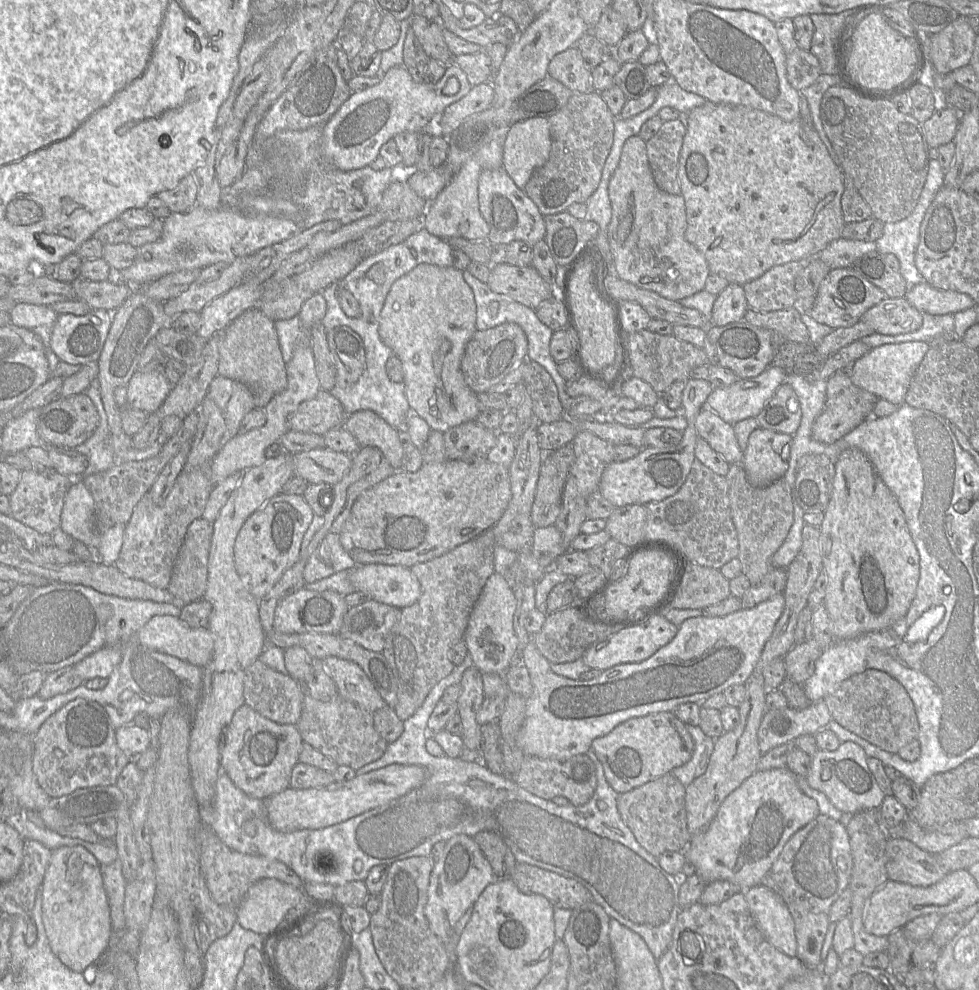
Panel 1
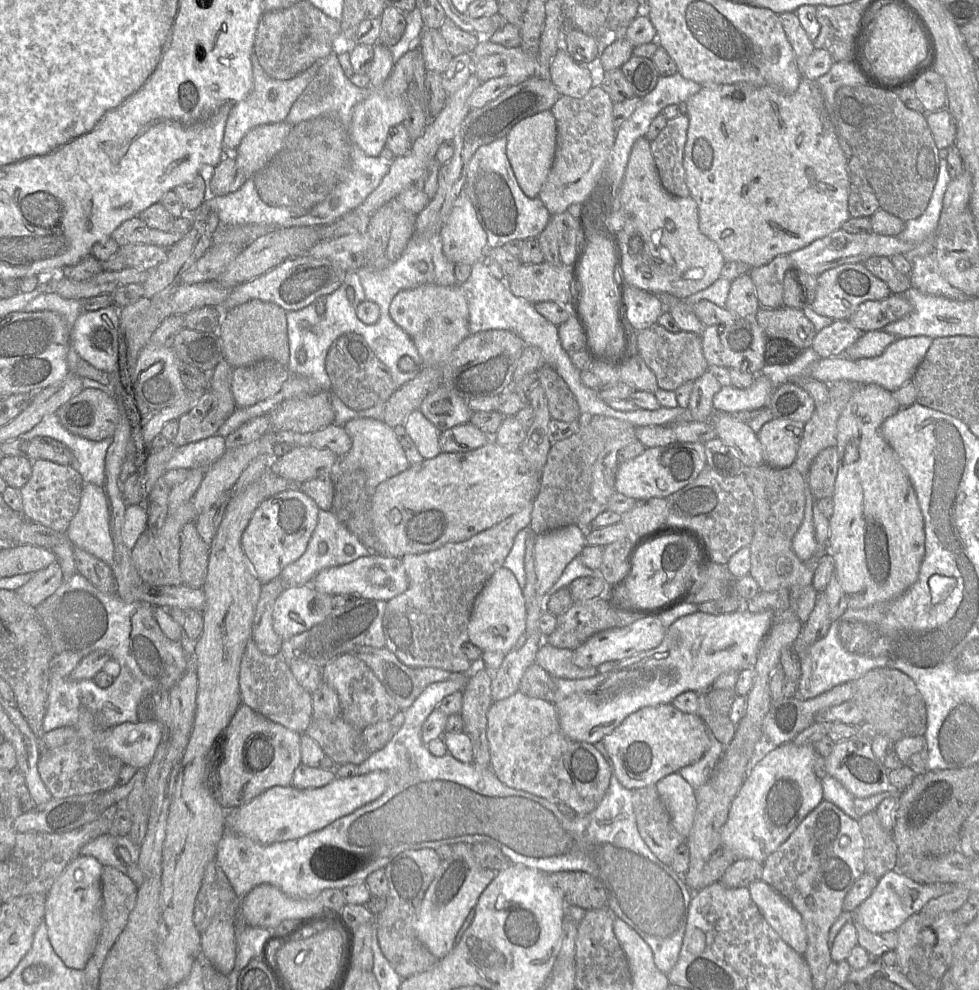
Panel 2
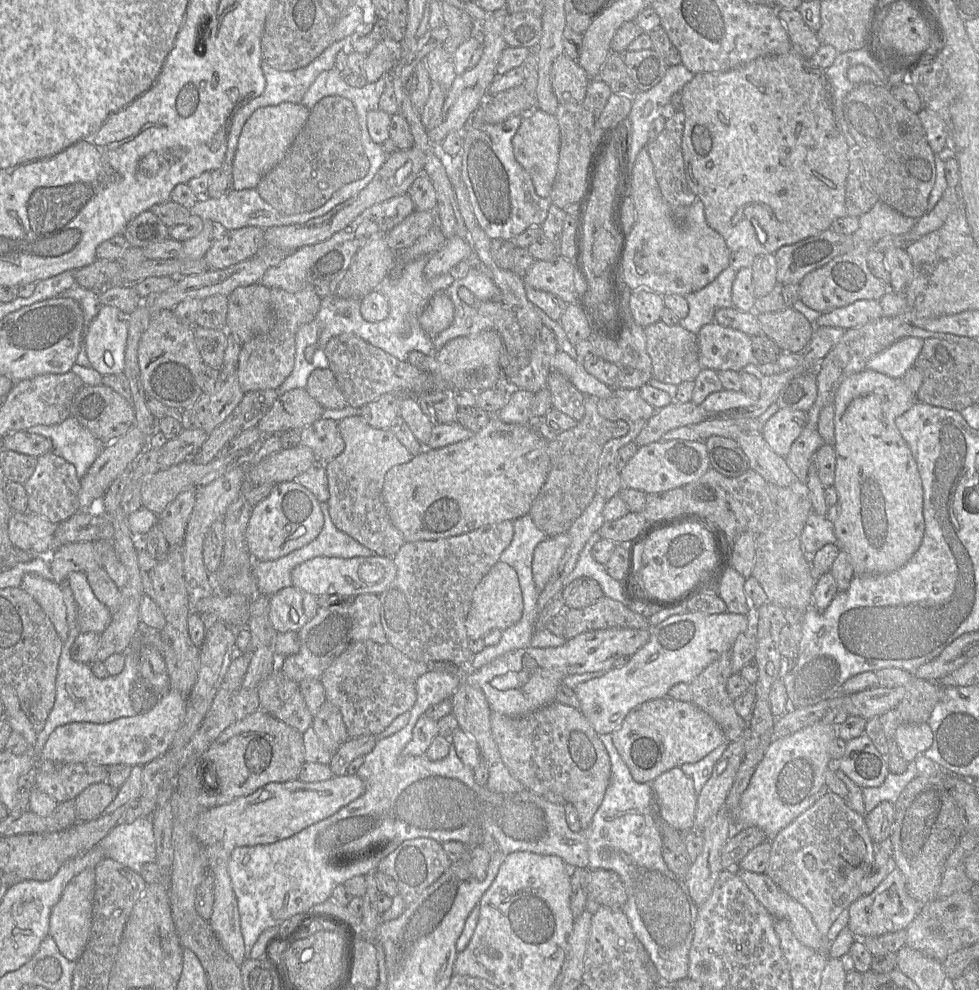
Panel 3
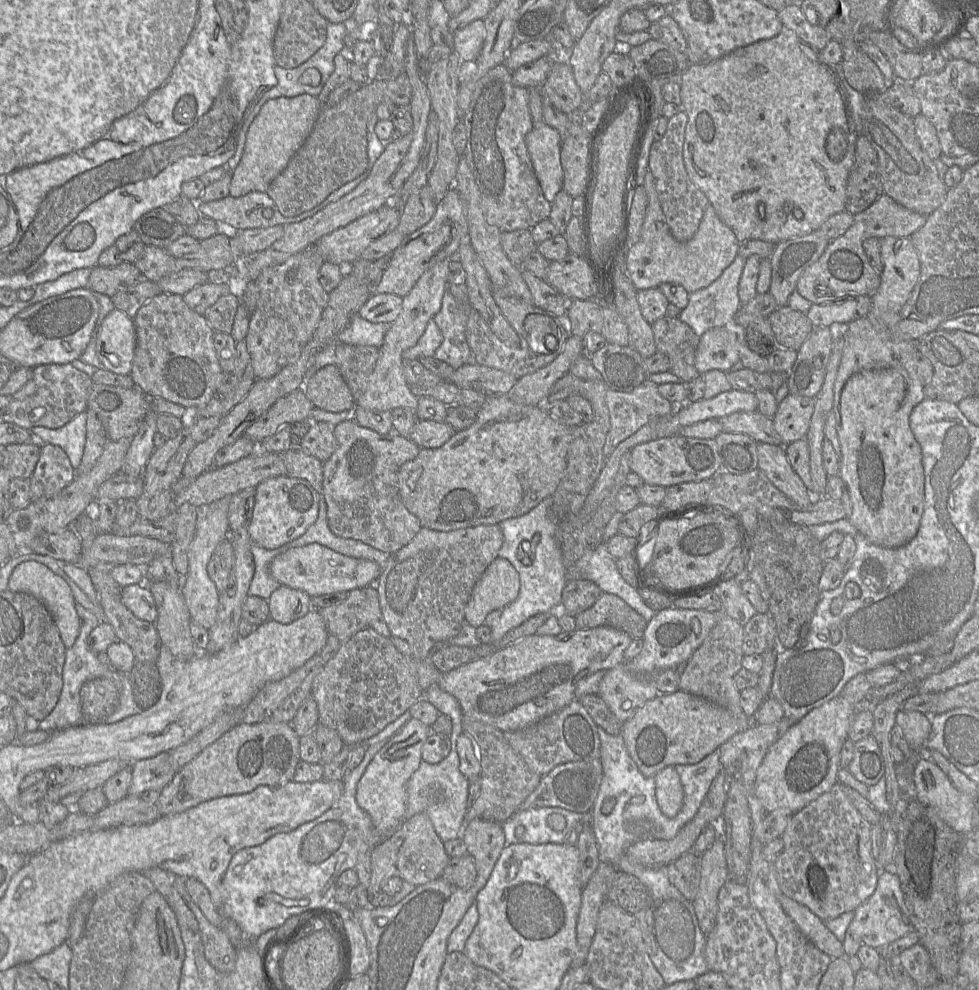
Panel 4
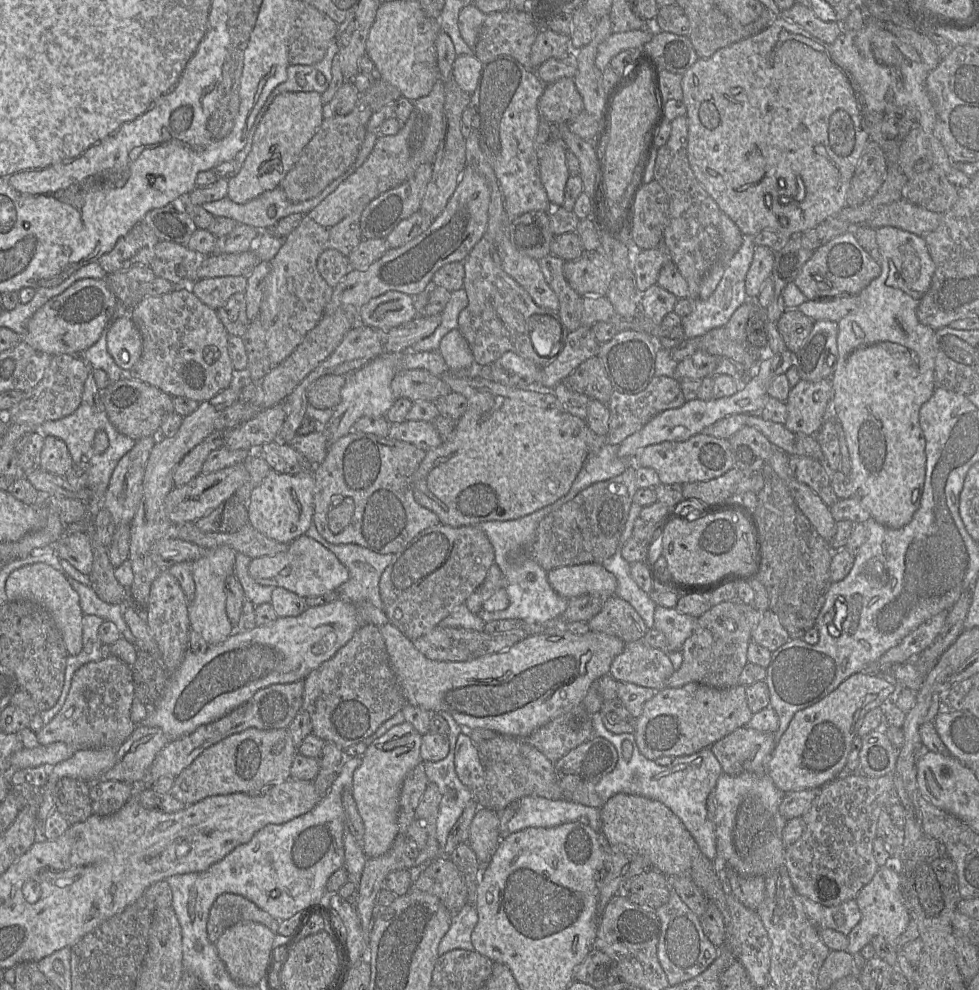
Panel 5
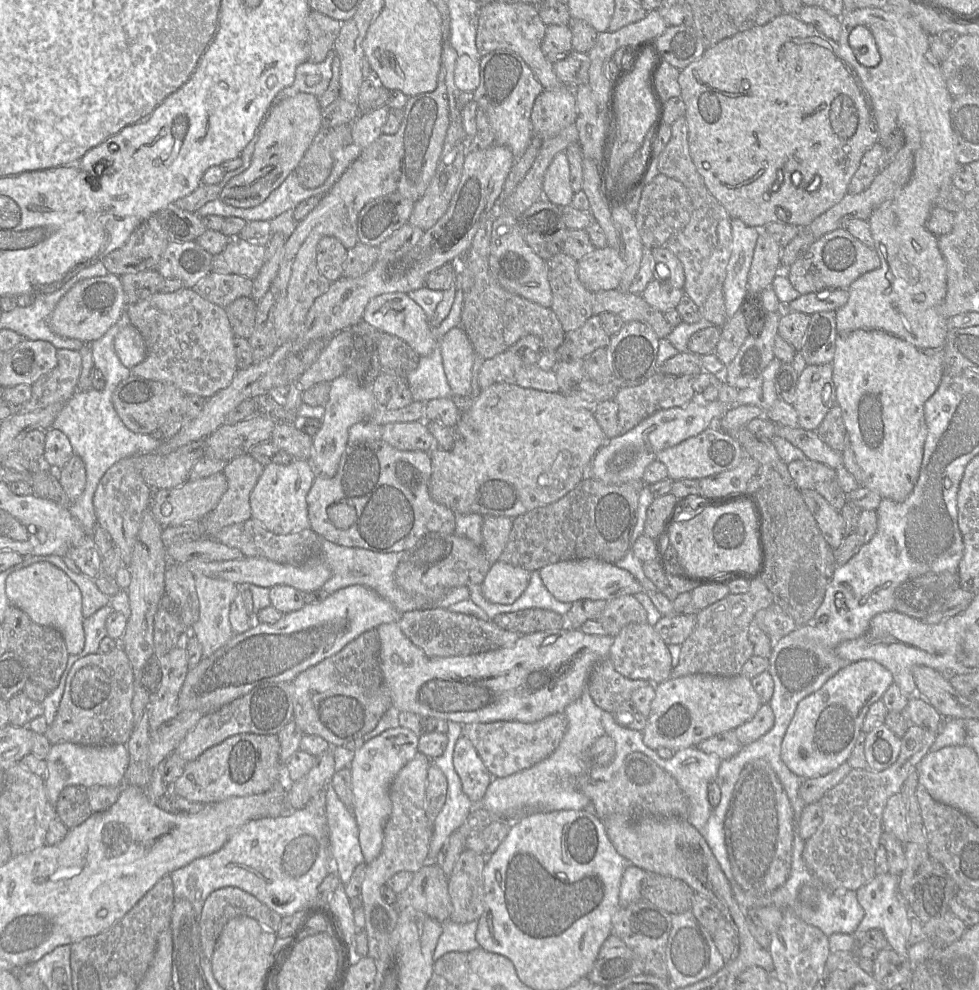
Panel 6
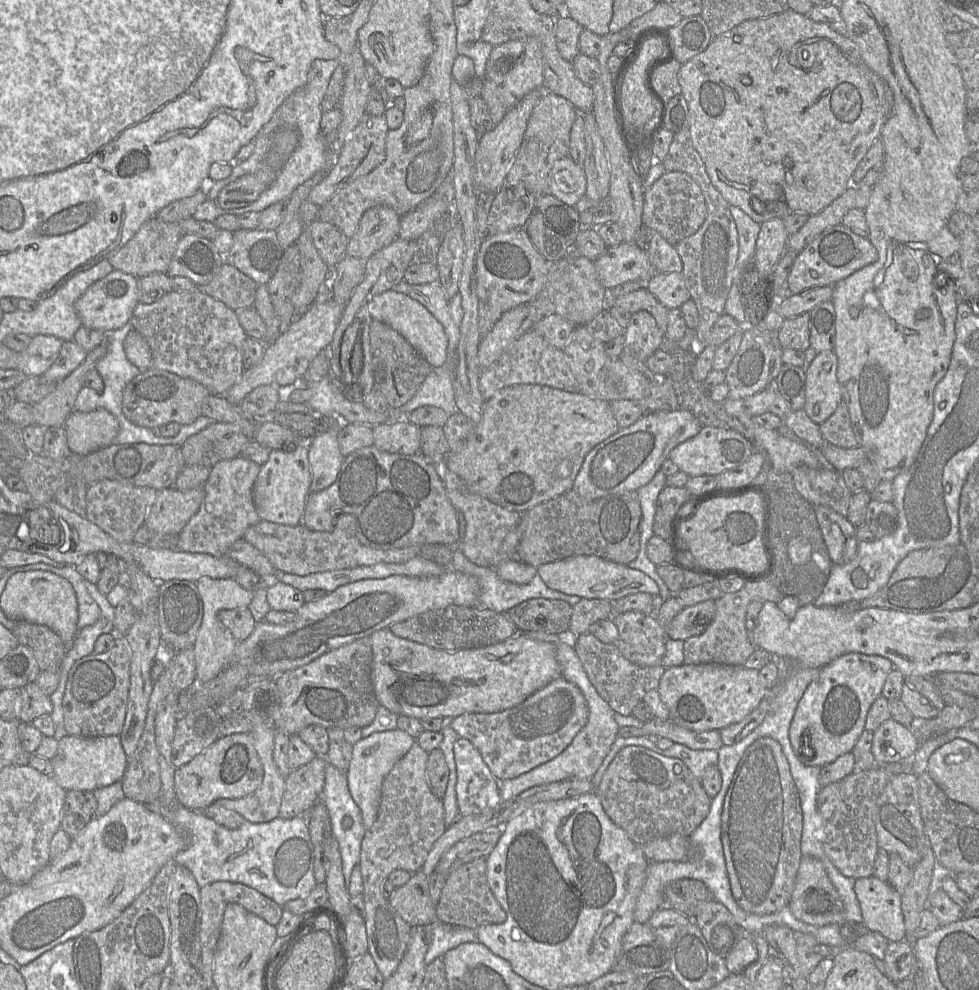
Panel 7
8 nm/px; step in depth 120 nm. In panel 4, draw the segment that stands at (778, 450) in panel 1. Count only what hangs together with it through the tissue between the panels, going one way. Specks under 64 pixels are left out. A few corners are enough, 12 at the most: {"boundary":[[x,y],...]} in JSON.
{"boundary":[[788,394],[773,416],[786,446],[806,437],[815,398]]}

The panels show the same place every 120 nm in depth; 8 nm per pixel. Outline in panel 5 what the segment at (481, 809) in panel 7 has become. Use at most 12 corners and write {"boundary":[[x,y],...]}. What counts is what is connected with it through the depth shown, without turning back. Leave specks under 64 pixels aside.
{"boundary":[[469,732],[459,734],[455,771],[471,791],[484,782],[484,766]]}

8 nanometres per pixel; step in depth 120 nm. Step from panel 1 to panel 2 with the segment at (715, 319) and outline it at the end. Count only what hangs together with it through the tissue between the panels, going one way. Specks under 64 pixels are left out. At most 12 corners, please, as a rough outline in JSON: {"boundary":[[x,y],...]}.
{"boundary":[[749,272],[731,282],[725,308],[752,319],[760,308]]}

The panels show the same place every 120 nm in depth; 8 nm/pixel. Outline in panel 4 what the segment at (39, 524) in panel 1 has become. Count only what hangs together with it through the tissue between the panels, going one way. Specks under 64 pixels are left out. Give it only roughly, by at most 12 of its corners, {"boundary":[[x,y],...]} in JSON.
{"boundary":[[41,444],[32,499],[57,495],[76,470],[61,447]]}

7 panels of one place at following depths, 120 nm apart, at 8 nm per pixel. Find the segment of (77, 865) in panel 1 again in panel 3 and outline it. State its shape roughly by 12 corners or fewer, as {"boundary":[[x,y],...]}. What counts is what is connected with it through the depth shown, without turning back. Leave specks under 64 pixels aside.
{"boundary":[[95,868],[77,874],[52,908],[49,935],[77,962],[92,926]]}

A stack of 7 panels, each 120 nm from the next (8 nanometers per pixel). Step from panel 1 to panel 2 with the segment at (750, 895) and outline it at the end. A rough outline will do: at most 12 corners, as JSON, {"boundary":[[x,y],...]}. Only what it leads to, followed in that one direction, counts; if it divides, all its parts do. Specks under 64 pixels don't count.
{"boundary":[[762,879],[748,887],[769,925],[804,955],[802,916],[787,898]]}

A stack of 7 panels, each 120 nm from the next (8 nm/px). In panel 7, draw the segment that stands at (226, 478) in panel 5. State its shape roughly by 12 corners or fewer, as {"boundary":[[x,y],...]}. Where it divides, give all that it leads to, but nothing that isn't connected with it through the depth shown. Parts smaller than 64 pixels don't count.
{"boundary":[[203,486],[159,490],[144,525],[179,534],[198,512]]}

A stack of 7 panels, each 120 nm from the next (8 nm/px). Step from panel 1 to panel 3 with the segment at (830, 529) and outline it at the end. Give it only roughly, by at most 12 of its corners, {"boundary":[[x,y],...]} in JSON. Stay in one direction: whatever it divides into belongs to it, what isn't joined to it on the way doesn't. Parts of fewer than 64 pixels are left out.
{"boundary":[[847,377],[833,405],[838,502],[854,575],[903,567],[923,487],[895,419],[902,378]]}

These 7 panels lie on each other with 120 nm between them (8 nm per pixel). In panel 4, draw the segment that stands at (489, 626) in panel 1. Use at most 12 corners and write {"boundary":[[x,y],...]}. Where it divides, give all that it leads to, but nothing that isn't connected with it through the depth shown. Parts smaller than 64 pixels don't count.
{"boundary":[[495,558],[474,585],[465,620],[478,628],[519,594],[520,578]]}

